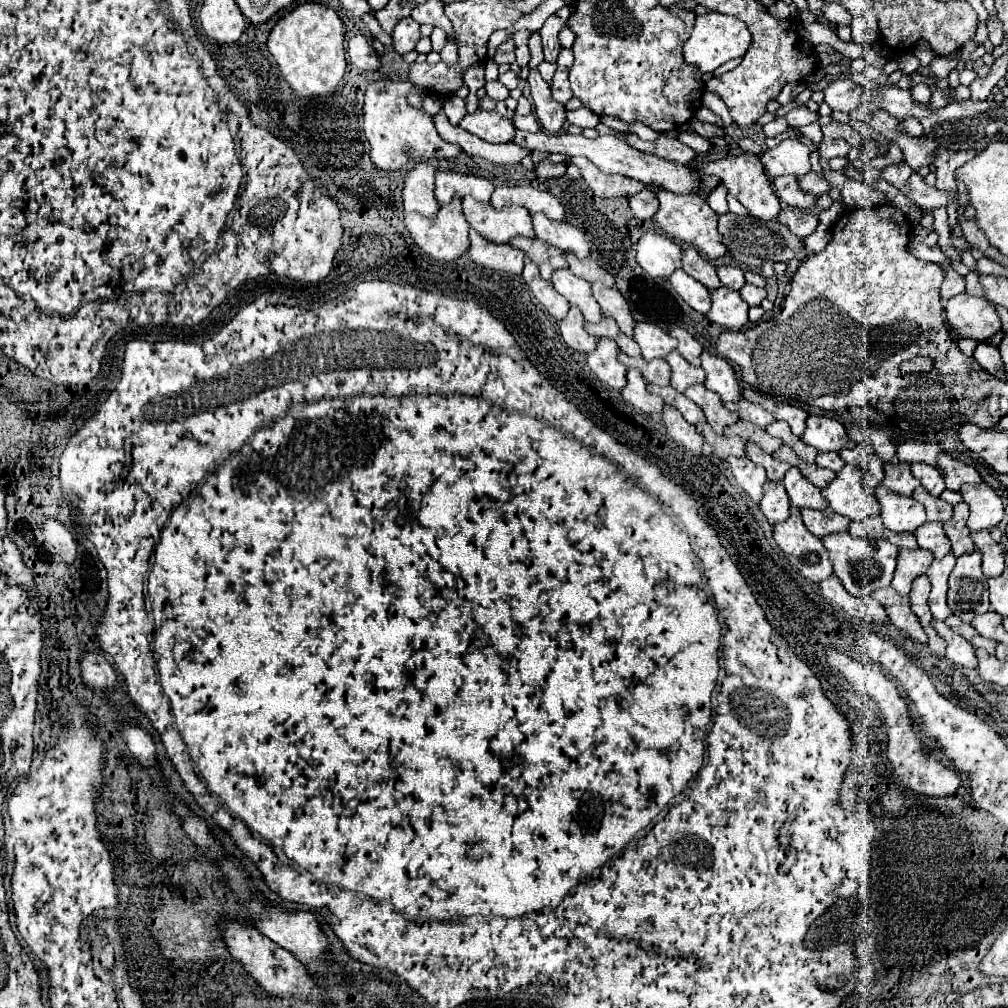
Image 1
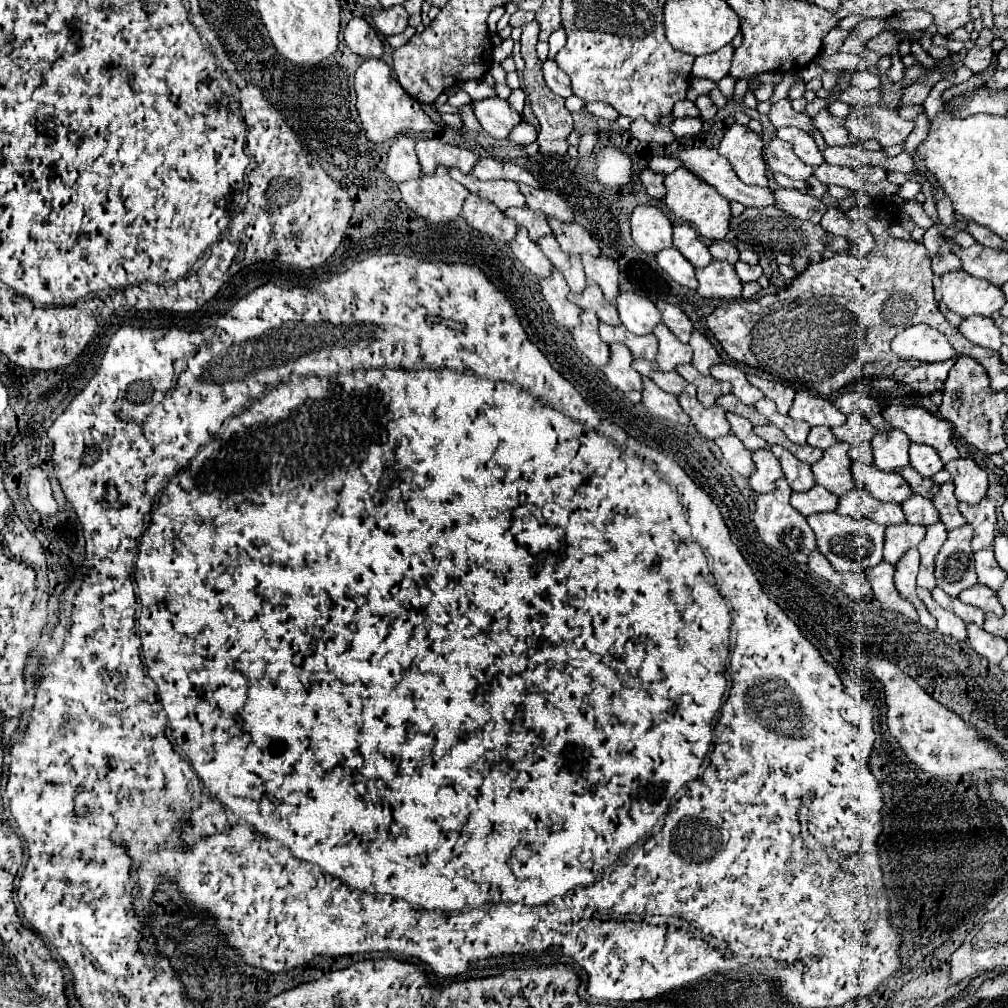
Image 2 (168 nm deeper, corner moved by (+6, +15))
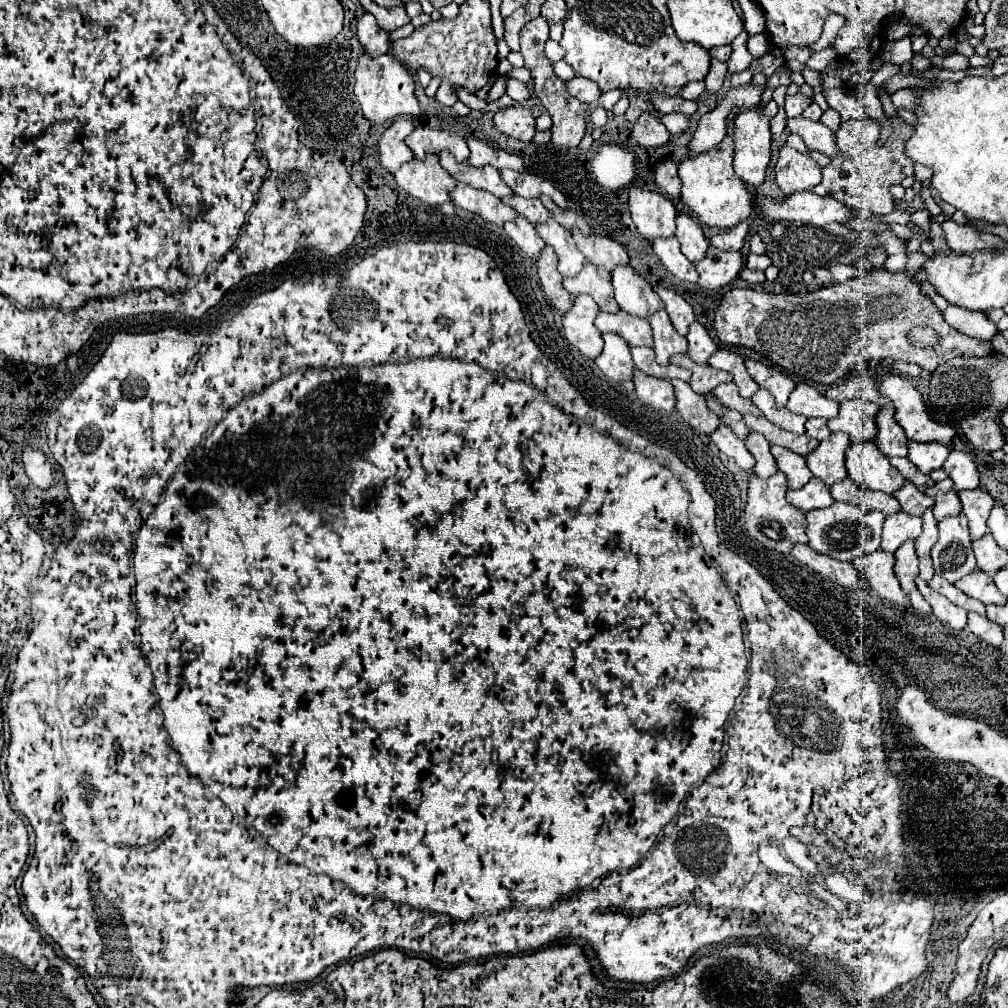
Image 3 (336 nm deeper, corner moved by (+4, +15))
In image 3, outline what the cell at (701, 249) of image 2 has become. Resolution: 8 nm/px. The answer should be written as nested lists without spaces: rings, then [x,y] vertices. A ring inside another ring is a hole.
[[[688,214],[676,216],[676,238],[682,244],[682,252],[690,262],[698,262],[706,256],[710,244],[702,234],[700,224],[692,220]]]

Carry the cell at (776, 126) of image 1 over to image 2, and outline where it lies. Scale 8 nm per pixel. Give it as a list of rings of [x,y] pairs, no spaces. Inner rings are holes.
[[[784,98],[784,100],[776,102],[776,104],[770,108],[768,116],[770,116],[770,120],[772,120],[772,124],[774,124],[776,128],[796,126],[796,128],[806,130],[806,132],[808,132],[810,128],[814,128],[810,116],[794,112],[794,108],[792,108],[792,104],[790,104],[790,98]]]

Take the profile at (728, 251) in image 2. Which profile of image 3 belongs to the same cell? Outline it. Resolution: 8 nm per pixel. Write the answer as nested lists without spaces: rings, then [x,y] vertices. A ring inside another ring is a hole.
[[[740,222],[738,226],[726,230],[726,232],[720,232],[718,236],[714,236],[710,240],[710,244],[718,250],[726,250],[726,252],[738,252],[742,246],[744,246],[744,236],[748,232],[748,224],[746,222]]]

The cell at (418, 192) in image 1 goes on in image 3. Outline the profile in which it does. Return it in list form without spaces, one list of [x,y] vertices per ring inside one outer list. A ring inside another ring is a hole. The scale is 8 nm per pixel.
[[[400,118],[390,128],[386,128],[382,138],[378,140],[380,164],[390,174],[394,174],[404,162],[414,160],[412,150],[406,146],[406,136],[412,132],[412,128],[414,128],[414,124],[408,118]]]

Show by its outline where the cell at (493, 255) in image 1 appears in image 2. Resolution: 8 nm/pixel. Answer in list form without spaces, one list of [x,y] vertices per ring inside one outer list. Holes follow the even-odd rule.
[[[468,194],[464,208],[462,208],[462,216],[466,218],[466,222],[480,230],[486,236],[492,236],[494,240],[506,242],[510,244],[516,238],[516,224],[514,220],[510,220],[498,206],[494,206],[488,200],[482,200],[474,194]]]

